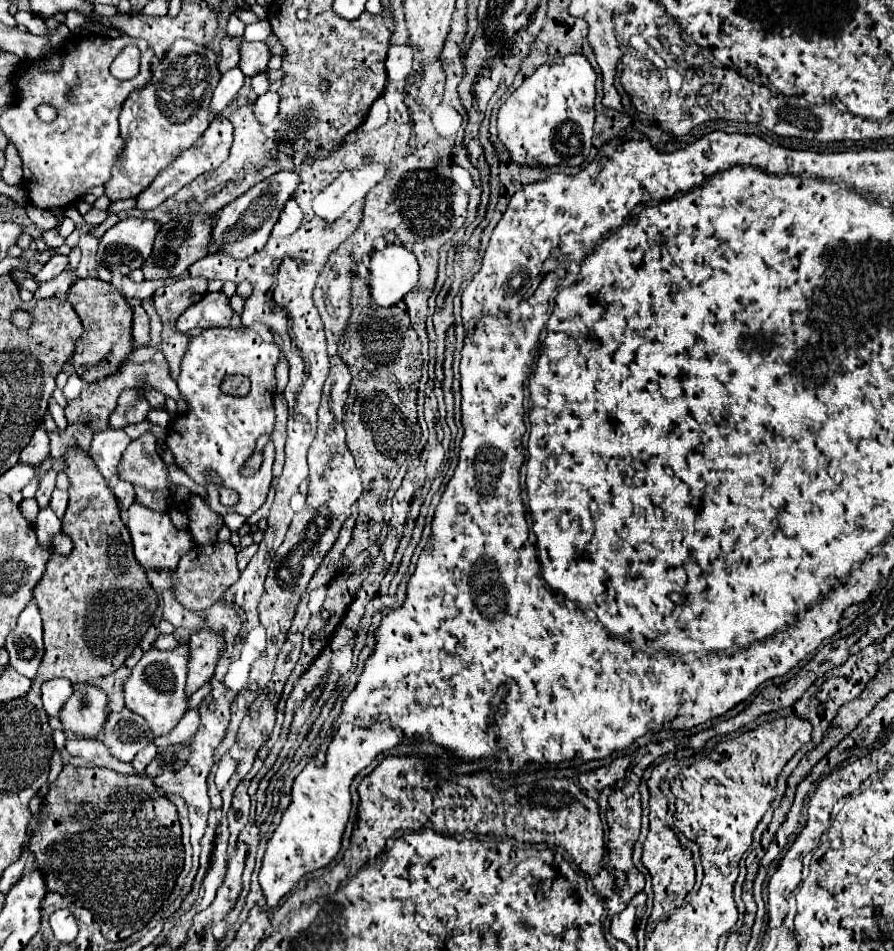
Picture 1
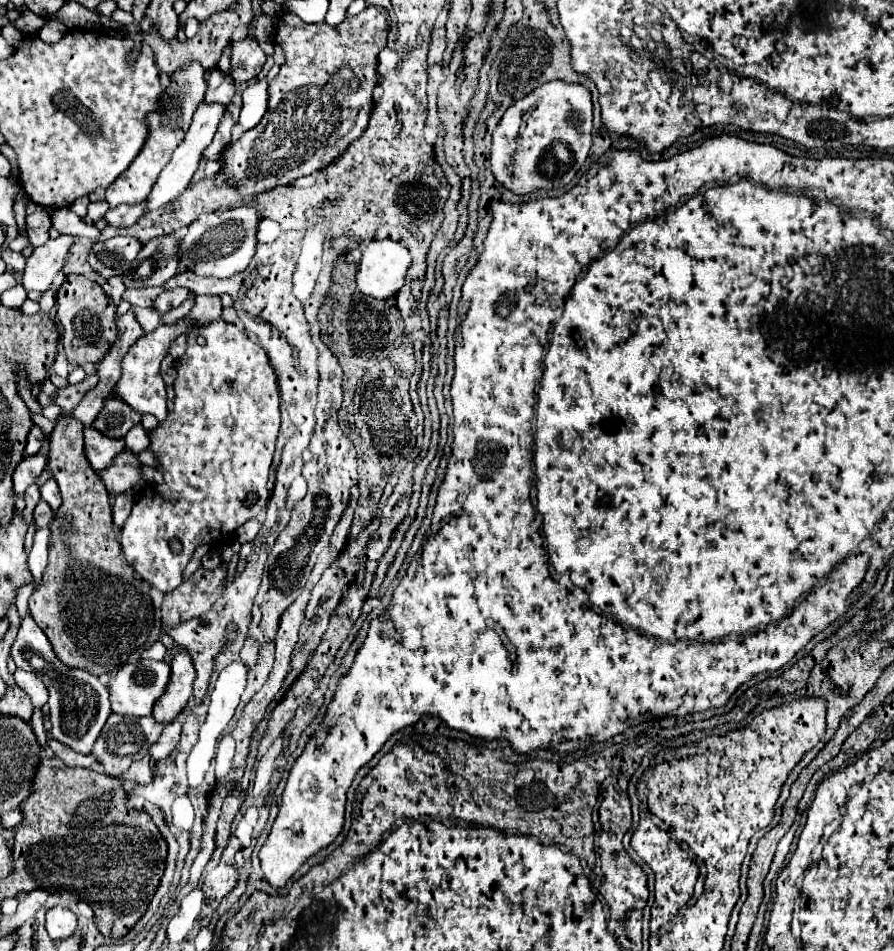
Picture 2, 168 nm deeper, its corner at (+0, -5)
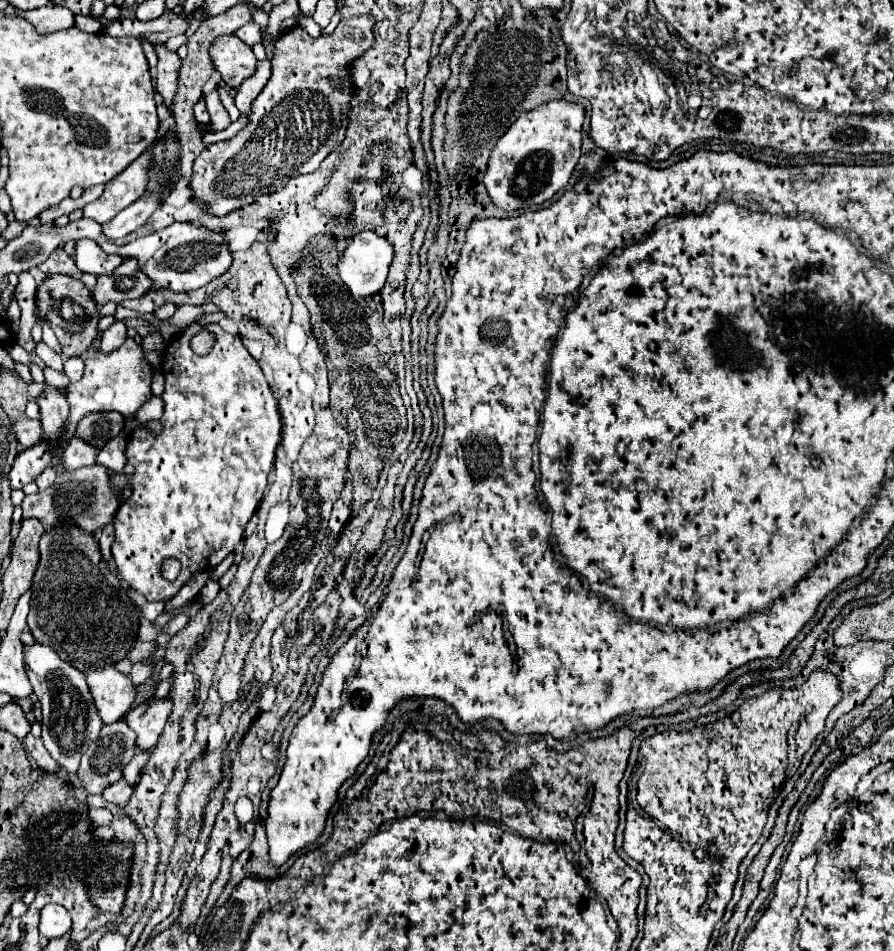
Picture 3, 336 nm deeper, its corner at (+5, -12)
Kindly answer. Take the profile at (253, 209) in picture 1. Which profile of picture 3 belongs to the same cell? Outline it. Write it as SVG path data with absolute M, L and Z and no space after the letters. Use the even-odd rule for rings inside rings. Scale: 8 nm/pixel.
M177 222L165 230L149 234L145 238L137 238L124 246L117 246L110 240L97 240L97 244L108 254L137 258L139 268L153 280L153 286L175 292L197 290L207 282L223 276L233 264L233 254L225 242L223 232L207 230L203 226L193 226L193 224Z

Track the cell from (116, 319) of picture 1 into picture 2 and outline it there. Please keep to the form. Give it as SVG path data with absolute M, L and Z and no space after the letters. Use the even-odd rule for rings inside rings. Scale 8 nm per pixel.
M70 273L56 293L56 309L68 361L72 365L98 363L116 337L116 305L110 301L110 297L90 277Z

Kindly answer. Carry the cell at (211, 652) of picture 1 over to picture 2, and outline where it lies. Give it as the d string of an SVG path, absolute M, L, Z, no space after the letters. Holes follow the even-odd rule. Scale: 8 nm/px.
M182 651L172 661L172 671L170 671L166 691L154 703L152 719L164 725L172 723L176 715L184 709L186 701L190 699L192 683L194 683L194 665L190 657L186 657L186 651Z

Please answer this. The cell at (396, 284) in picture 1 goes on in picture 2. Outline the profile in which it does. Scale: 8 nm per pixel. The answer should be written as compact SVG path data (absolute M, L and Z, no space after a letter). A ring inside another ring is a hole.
M374 239L362 245L356 283L364 295L386 299L396 295L404 285L404 275L410 267L410 253L402 243L392 239Z

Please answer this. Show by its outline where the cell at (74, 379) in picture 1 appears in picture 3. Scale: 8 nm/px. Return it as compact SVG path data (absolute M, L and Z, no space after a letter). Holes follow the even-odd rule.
M67 358L63 372L69 378L69 382L81 380L81 376L83 376L83 360L81 358Z

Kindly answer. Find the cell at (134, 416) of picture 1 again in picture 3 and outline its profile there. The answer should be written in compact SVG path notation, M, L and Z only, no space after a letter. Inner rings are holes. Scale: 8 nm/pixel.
M95 412L87 414L77 424L77 436L97 448L103 448L111 438L123 432L123 426L125 418L119 412Z

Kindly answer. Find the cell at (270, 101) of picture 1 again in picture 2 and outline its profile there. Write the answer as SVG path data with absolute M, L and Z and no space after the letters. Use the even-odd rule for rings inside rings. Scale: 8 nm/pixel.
M258 81L258 83L250 83L244 91L242 91L242 111L240 111L240 127L244 131L252 129L254 125L258 125L260 117L264 117L266 113L266 105L268 105L268 93L266 93L266 81Z

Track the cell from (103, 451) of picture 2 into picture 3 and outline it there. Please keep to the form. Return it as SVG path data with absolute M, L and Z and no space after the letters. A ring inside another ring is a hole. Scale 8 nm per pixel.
M73 436L69 444L63 450L63 466L65 470L77 470L95 464L95 458L99 454L99 448L93 448L91 444L85 444L79 436Z

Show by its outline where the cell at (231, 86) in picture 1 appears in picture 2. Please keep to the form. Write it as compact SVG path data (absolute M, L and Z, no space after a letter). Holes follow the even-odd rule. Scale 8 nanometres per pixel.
M200 103L198 105L198 109L196 109L196 113L192 117L192 123L190 123L190 129L188 129L184 141L176 147L170 163L166 165L166 169L162 169L158 181L154 183L150 195L146 197L146 211L154 211L154 209L158 209L158 207L162 207L162 205L166 205L170 201L174 201L188 187L192 175L198 169L198 161L200 161L204 149L210 145L210 141L212 141L212 137L216 133L218 121L222 117L222 109L226 109L226 107L222 107L222 105L206 105L206 103Z

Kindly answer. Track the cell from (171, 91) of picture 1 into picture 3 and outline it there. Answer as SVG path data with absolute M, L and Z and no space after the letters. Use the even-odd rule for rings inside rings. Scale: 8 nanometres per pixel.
M151 150L143 152L121 176L113 178L109 184L105 184L103 196L83 208L83 214L87 218L97 220L99 224L105 224L117 216L123 208L133 204L145 194L147 182L149 182L149 160L153 160Z

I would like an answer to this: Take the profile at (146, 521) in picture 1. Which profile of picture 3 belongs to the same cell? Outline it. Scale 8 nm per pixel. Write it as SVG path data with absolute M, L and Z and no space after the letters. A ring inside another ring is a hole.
M193 324L189 326L177 340L173 340L165 352L163 352L163 374L165 374L165 392L163 392L163 400L165 400L165 412L161 416L161 424L163 424L163 434L159 436L151 436L149 432L143 432L143 430L137 430L129 436L129 444L127 444L127 460L129 464L135 466L135 474L133 476L123 476L123 478L115 478L115 474L111 476L111 484L115 488L115 492L119 494L123 490L125 484L131 484L133 486L133 494L127 498L127 500L121 500L121 506L117 510L117 516L115 516L115 542L111 546L111 552L113 552L113 560L117 564L117 572L123 576L123 580L129 582L129 586L137 592L141 592L149 602L159 602L159 600L169 600L171 596L175 596L179 592L179 588L199 570L203 568L215 568L229 552L235 550L235 546L241 542L243 538L243 530L249 522L249 518L253 516L253 512L257 510L259 506L259 500L263 496L263 490L267 486L267 474L271 470L271 464L273 464L273 458L275 458L275 448L281 440L281 420L279 420L279 412L277 412L277 406L275 406L275 400L273 400L273 394L269 390L269 384L257 364L257 360L251 358L251 354L247 352L247 348L243 346L241 338L239 336L231 336L227 334L219 324L207 324L207 326L201 326L201 324ZM201 330L207 330L215 336L215 344L211 348L211 352L207 356L197 356L193 354L189 342L191 338L201 332ZM169 558L177 558L181 562L181 574L177 576L175 582L167 582L161 574L161 566L165 560Z

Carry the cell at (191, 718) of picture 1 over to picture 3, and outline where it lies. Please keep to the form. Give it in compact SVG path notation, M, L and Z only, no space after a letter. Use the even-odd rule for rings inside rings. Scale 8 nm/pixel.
M149 750L149 752L137 752L135 756L133 756L133 760L125 766L125 770L123 770L123 776L125 776L125 780L129 782L129 784L137 784L139 782L139 774L143 772L143 768L145 768L145 764L149 762L149 756L153 754L153 750Z

